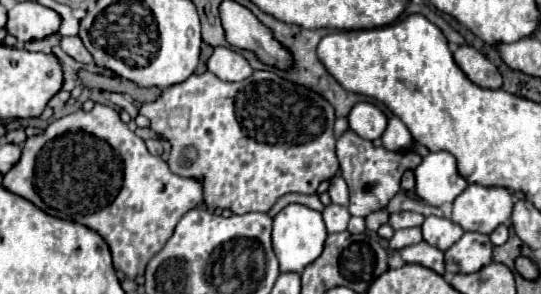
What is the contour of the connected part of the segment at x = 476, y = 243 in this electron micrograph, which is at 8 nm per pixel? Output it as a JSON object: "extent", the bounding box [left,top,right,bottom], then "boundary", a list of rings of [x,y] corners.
{"extent":[446,233,492,275],"boundary":[[[464,233],[446,251],[446,275],[476,273],[492,261],[492,241],[482,233]]]}

